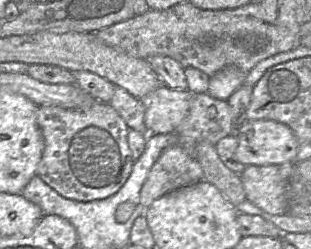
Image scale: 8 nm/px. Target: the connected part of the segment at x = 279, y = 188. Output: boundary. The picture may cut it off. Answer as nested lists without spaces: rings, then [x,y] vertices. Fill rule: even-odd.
[[[294,164],[246,166],[240,178],[247,200],[269,214],[287,214],[287,188]]]

